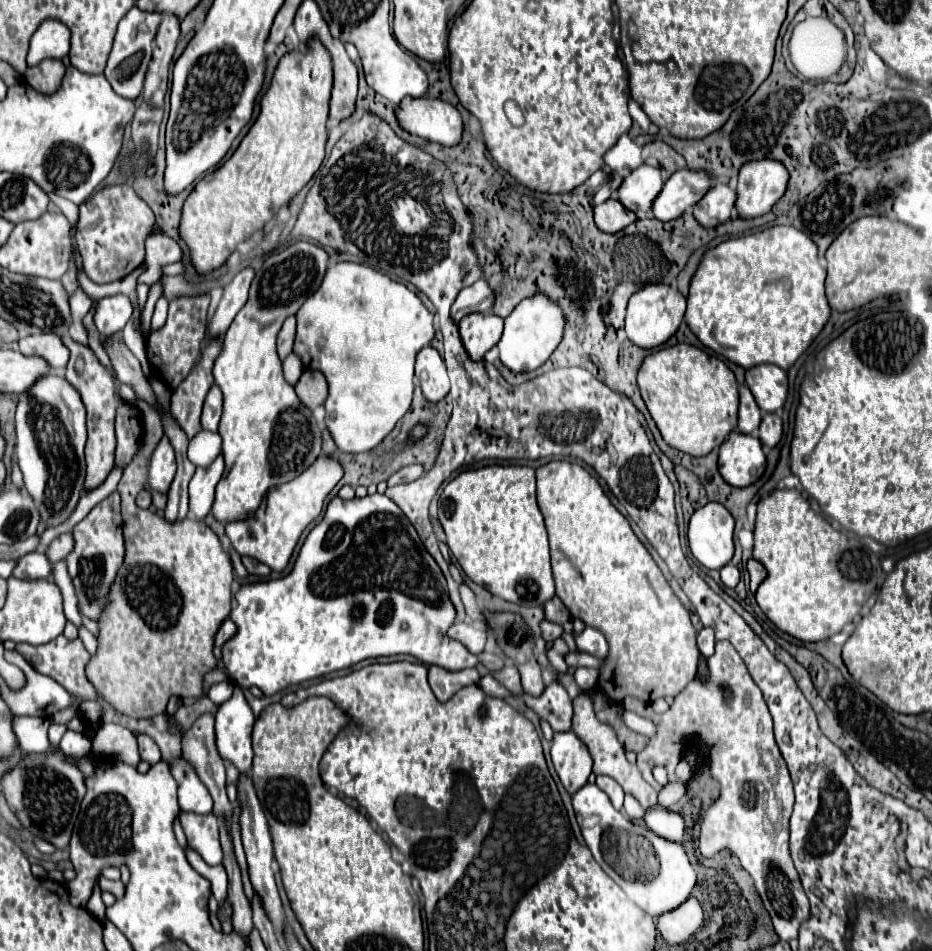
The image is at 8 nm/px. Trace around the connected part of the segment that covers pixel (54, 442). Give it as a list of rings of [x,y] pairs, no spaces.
[[[56,374],[40,376],[32,388],[20,394],[16,406],[16,436],[16,460],[24,474],[26,490],[34,496],[42,520],[48,526],[56,526],[76,508],[86,476],[86,410],[66,378]]]

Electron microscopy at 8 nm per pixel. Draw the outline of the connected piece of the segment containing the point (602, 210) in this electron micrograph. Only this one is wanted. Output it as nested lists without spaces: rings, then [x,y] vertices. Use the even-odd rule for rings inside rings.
[[[610,198],[604,204],[598,204],[594,208],[594,220],[602,232],[614,234],[614,232],[626,228],[628,224],[632,224],[636,220],[636,214],[626,210],[618,200]]]

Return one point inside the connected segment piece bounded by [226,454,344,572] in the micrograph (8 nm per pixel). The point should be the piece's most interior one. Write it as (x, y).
(270, 535)

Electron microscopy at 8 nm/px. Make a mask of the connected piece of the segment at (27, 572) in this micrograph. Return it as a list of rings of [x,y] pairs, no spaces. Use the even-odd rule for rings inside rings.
[[[28,552],[28,554],[20,556],[16,562],[16,568],[14,568],[14,576],[24,578],[24,580],[50,578],[50,572],[52,572],[52,566],[42,552]]]

